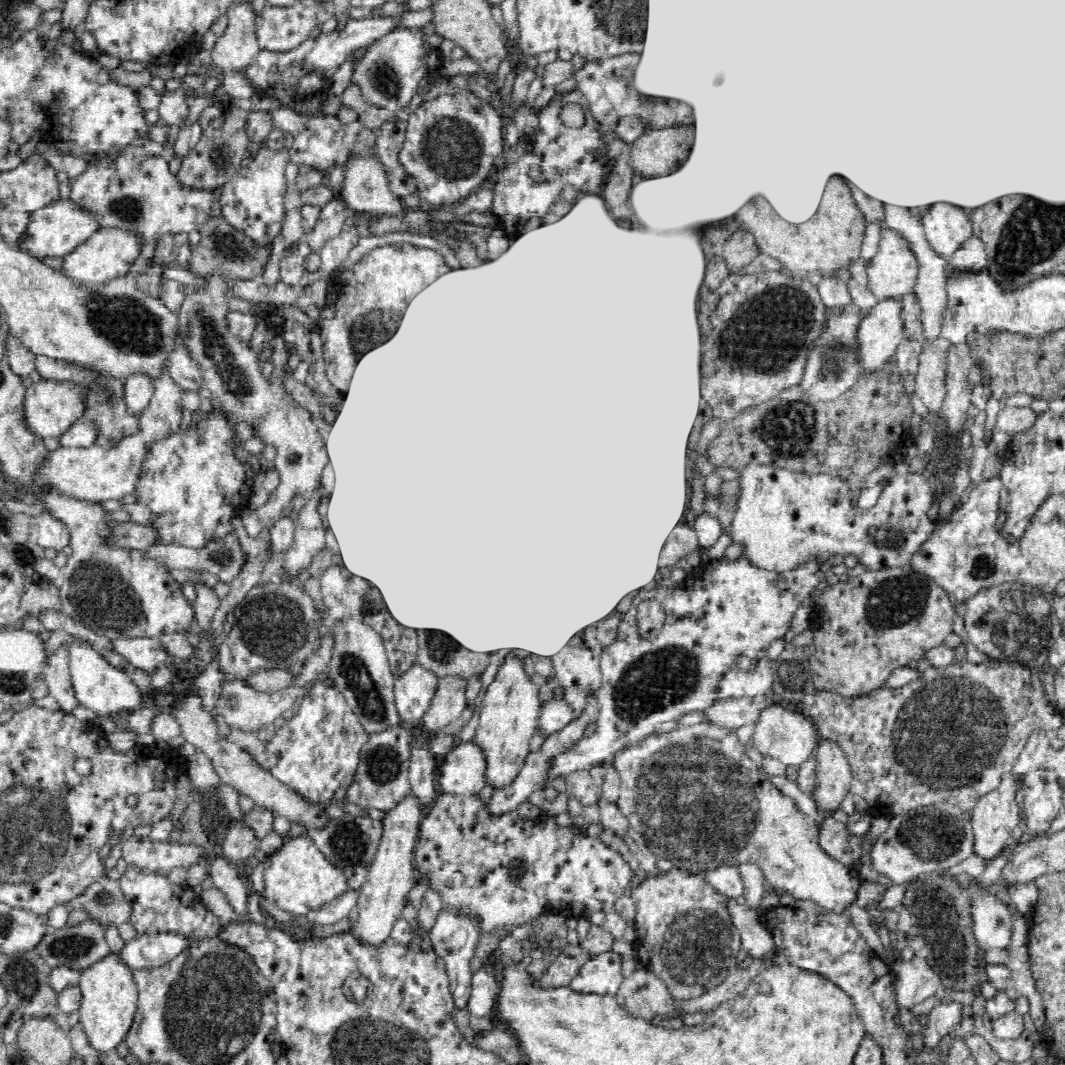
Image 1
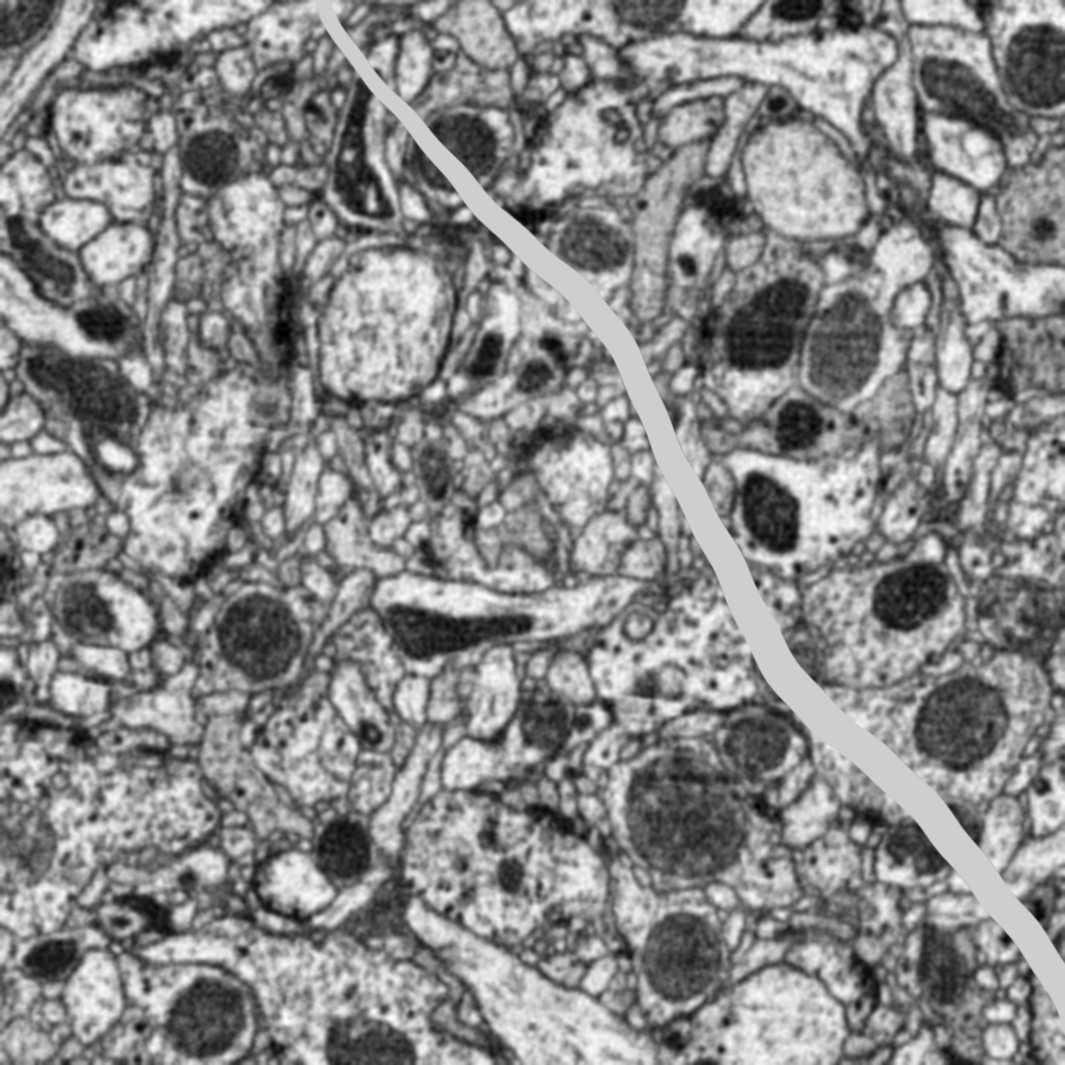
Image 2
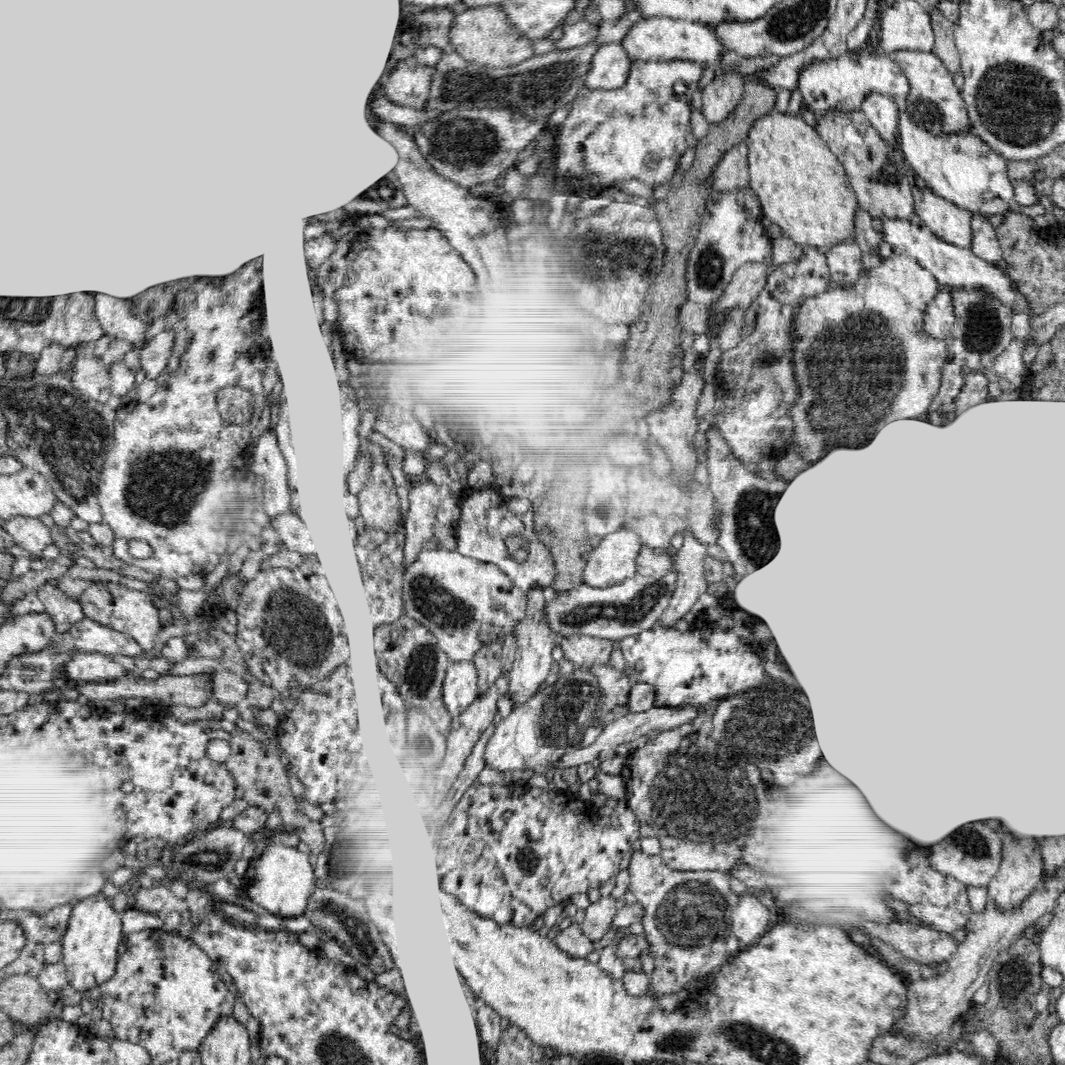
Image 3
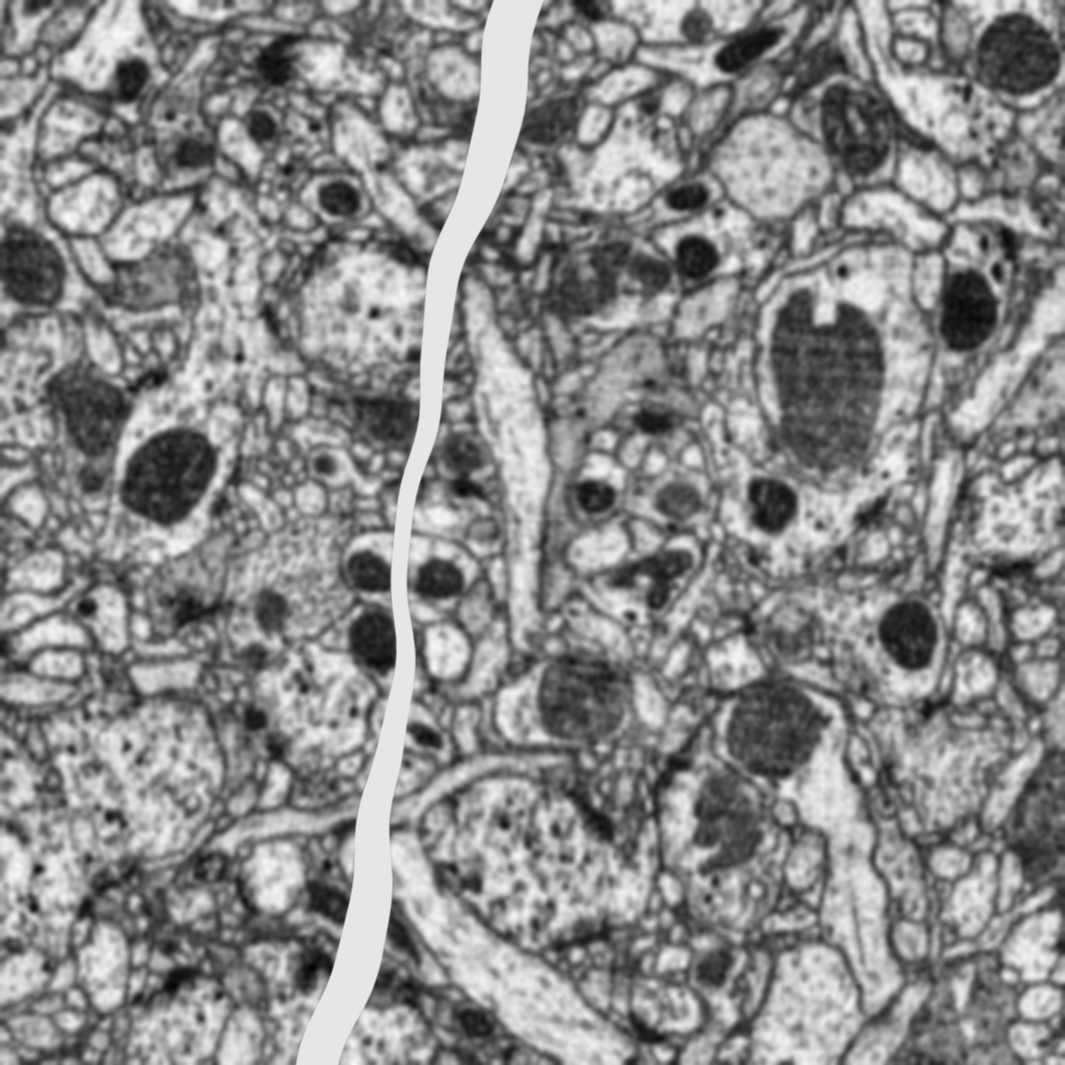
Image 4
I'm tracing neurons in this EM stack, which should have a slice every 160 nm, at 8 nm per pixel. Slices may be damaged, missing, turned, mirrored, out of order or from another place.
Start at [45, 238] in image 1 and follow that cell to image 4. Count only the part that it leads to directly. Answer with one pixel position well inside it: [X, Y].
[86, 210]

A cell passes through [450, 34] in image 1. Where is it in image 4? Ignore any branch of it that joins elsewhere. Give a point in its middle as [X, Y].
[459, 77]

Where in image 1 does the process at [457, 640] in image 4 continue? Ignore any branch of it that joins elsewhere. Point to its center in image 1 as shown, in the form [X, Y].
[414, 691]

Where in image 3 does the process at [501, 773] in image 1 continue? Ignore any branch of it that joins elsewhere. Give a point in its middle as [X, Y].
[533, 662]

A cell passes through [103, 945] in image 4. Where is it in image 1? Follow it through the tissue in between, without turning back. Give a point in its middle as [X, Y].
[110, 992]

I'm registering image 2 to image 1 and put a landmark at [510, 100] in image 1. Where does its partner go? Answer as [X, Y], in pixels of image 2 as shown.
[520, 93]

